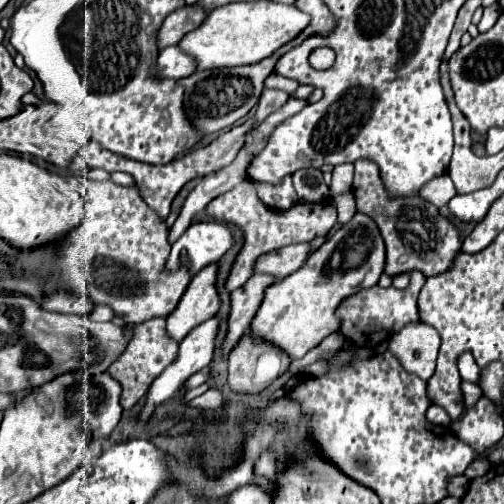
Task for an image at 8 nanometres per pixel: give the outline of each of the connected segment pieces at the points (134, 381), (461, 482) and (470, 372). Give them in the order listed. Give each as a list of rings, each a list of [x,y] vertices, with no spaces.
[[[153,318],[149,320],[147,324],[143,322],[141,326],[129,326],[133,330],[133,340],[127,344],[127,350],[119,356],[119,360],[111,366],[109,374],[111,378],[115,378],[123,392],[121,392],[121,406],[125,410],[133,408],[139,398],[143,398],[151,386],[151,382],[167,368],[175,362],[177,358],[177,350],[179,350],[179,344],[173,342],[169,336],[167,336],[167,330],[165,330],[165,320],[163,318]]]
[[[455,476],[455,478],[451,478],[451,482],[449,482],[449,494],[451,496],[455,496],[455,498],[463,498],[465,496],[465,492],[467,492],[467,478],[465,476]]]
[[[463,354],[463,356],[459,358],[457,368],[459,368],[459,374],[461,374],[463,380],[469,380],[469,382],[473,382],[473,384],[479,382],[479,370],[481,370],[481,368],[475,364],[475,360],[471,358],[471,354]]]

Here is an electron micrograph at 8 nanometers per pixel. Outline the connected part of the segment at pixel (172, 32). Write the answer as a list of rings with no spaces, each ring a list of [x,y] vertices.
[[[183,6],[171,12],[159,30],[159,50],[179,44],[181,38],[187,32],[195,30],[195,26],[199,26],[205,18],[207,18],[207,12],[201,6]]]

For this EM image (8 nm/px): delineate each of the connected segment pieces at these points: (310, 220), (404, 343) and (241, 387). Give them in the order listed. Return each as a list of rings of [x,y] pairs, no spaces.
[[[251,183],[237,185],[227,194],[215,198],[211,202],[211,206],[207,206],[207,214],[219,222],[233,222],[245,232],[245,246],[239,252],[239,256],[233,264],[233,270],[227,278],[227,290],[237,290],[253,276],[253,266],[261,254],[279,250],[289,244],[311,242],[317,236],[327,236],[331,226],[337,222],[337,212],[333,208],[333,204],[329,204],[329,202],[321,202],[321,204],[299,202],[285,212],[267,210],[267,206],[263,206],[263,202],[259,202],[259,196]]]
[[[423,322],[405,326],[389,340],[389,350],[405,370],[427,381],[434,374],[439,353],[439,334]]]
[[[247,332],[229,354],[229,386],[233,392],[259,393],[279,377],[279,366],[282,375],[289,362],[283,350]]]

